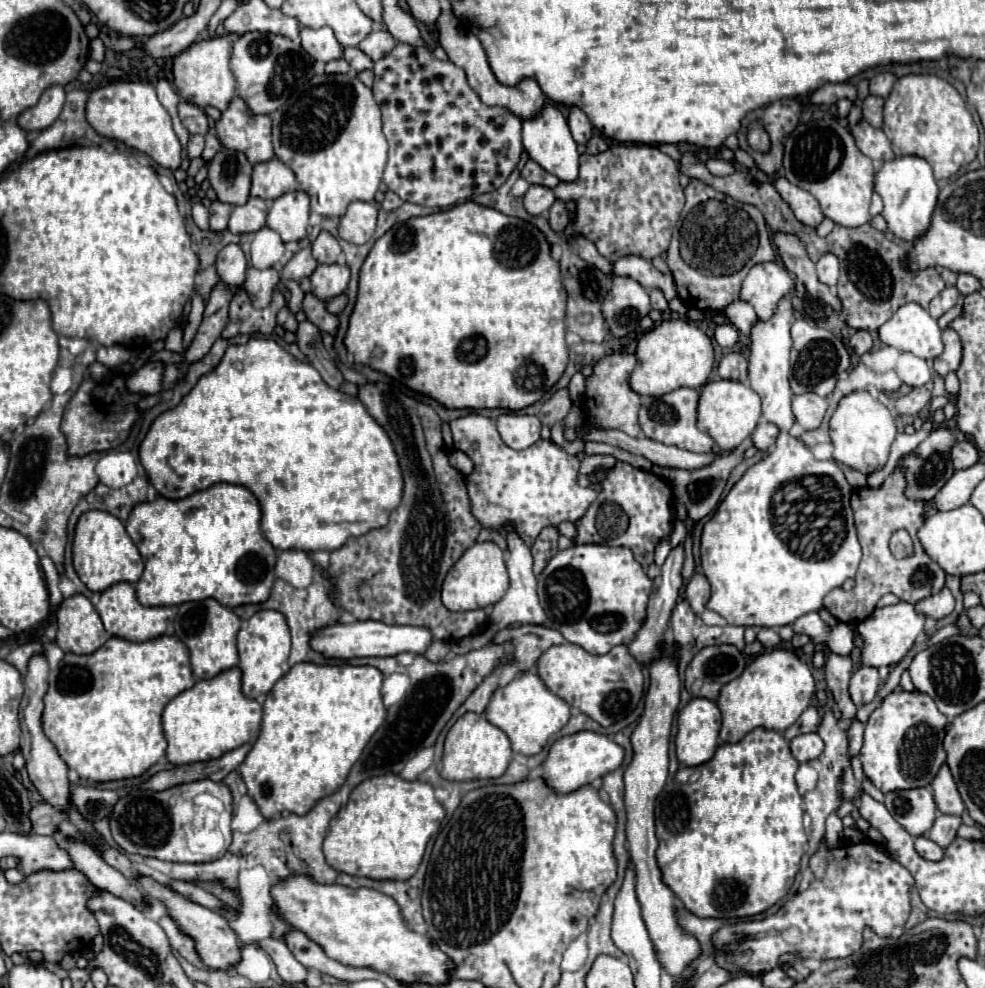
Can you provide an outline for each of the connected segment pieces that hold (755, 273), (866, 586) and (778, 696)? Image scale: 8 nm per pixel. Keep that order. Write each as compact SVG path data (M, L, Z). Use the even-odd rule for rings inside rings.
M781 261L755 265L743 281L741 299L755 307L759 319L769 319L775 313L777 301L793 293L793 279Z
M901 465L893 469L893 473L885 479L881 487L853 489L851 509L855 513L855 527L857 527L861 549L863 549L863 559L855 577L855 587L851 591L835 589L825 597L825 609L831 615L835 611L835 617L845 617L845 619L839 619L843 623L859 623L867 619L871 611L875 609L877 601L885 593L895 593L901 601L917 603L933 593L939 593L945 585L943 569L925 553L925 549L921 547L917 539L917 529L923 525L923 513L927 503L915 503L913 499L907 499L905 489L907 489L907 481L903 479ZM897 529L907 529L915 543L915 553L899 561L889 551L889 539ZM847 617L853 617L853 619L847 619Z
M773 649L761 653L751 665L745 667L739 679L733 679L721 689L721 695L717 699L723 715L721 741L737 743L745 733L753 731L755 727L785 731L811 705L813 695L815 679L811 675L811 669L805 661L799 659L795 651Z

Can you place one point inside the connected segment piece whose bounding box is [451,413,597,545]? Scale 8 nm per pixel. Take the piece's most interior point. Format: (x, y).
(536, 487)

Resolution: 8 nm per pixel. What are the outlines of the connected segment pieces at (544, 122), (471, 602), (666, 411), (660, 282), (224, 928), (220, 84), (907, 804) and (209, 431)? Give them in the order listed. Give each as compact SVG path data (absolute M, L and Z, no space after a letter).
M545 103L543 111L535 115L535 119L523 121L523 147L529 153L533 161L537 161L545 171L557 175L563 181L575 181L579 173L579 153L577 143L571 137L571 131L567 127L565 115L559 111L557 105Z
M485 541L485 543L475 543L473 547L469 547L463 553L463 557L449 569L443 581L441 599L449 611L485 609L495 605L505 595L507 587L509 587L509 575L507 575L503 551L493 541Z
M679 387L661 397L641 397L639 425L649 439L655 439L665 445L675 445L693 453L707 453L713 449L715 441L707 433L697 429L697 401L699 393L689 387Z
M625 255L623 259L619 259L619 261L613 265L613 273L635 279L635 281L641 283L647 291L651 291L651 289L661 289L663 295L667 297L667 301L671 301L673 297L677 297L673 277L657 271L651 261L639 257L639 255Z
M139 875L135 877L135 881L147 891L147 895L151 899L157 899L159 903L165 905L167 915L177 923L179 931L191 939L195 939L195 951L199 955L199 959L203 959L203 963L211 969L227 969L233 967L239 961L239 939L233 933L231 925L227 919L223 919L217 911L211 911L199 903L191 903L191 899L175 893L169 885L157 883L153 877L149 875Z
M227 37L195 41L185 51L173 57L173 77L175 77L173 85L177 87L177 93L185 101L201 109L205 105L213 105L219 111L225 111L235 95L235 77L231 73L229 61L231 61L231 43Z
M927 787L891 791L885 795L885 807L911 835L925 835L931 829L937 813L931 789Z
M249 339L245 345L231 345L225 351L221 363L209 375L203 375L197 381L197 385L191 389L191 393L187 397L183 397L183 401L175 409L161 413L153 421L147 437L143 439L143 443L139 447L139 457L141 457L141 465L145 467L153 487L157 489L157 493L163 497L169 497L169 499L183 499L195 491L207 489L207 487L221 483L221 481L247 487L259 499L261 513L263 513L261 529L263 529L263 535L271 541L271 545L275 549L335 551L349 537L359 537L375 527L385 527L389 513L401 503L401 495L403 495L403 475L401 475L395 447L393 447L387 431L383 431L383 427L367 413L367 409L363 407L363 403L357 397L351 397L351 395L341 393L333 387L327 387L327 383L323 383L323 379L315 371L315 367L311 367L305 361L295 359L291 353L287 353L273 339Z

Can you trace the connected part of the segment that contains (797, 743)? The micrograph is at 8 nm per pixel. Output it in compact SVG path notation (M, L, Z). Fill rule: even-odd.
M803 733L803 735L797 735L795 739L791 739L791 751L793 751L793 757L799 761L799 763L805 763L805 761L813 761L821 755L823 751L823 739L817 735L817 733Z

